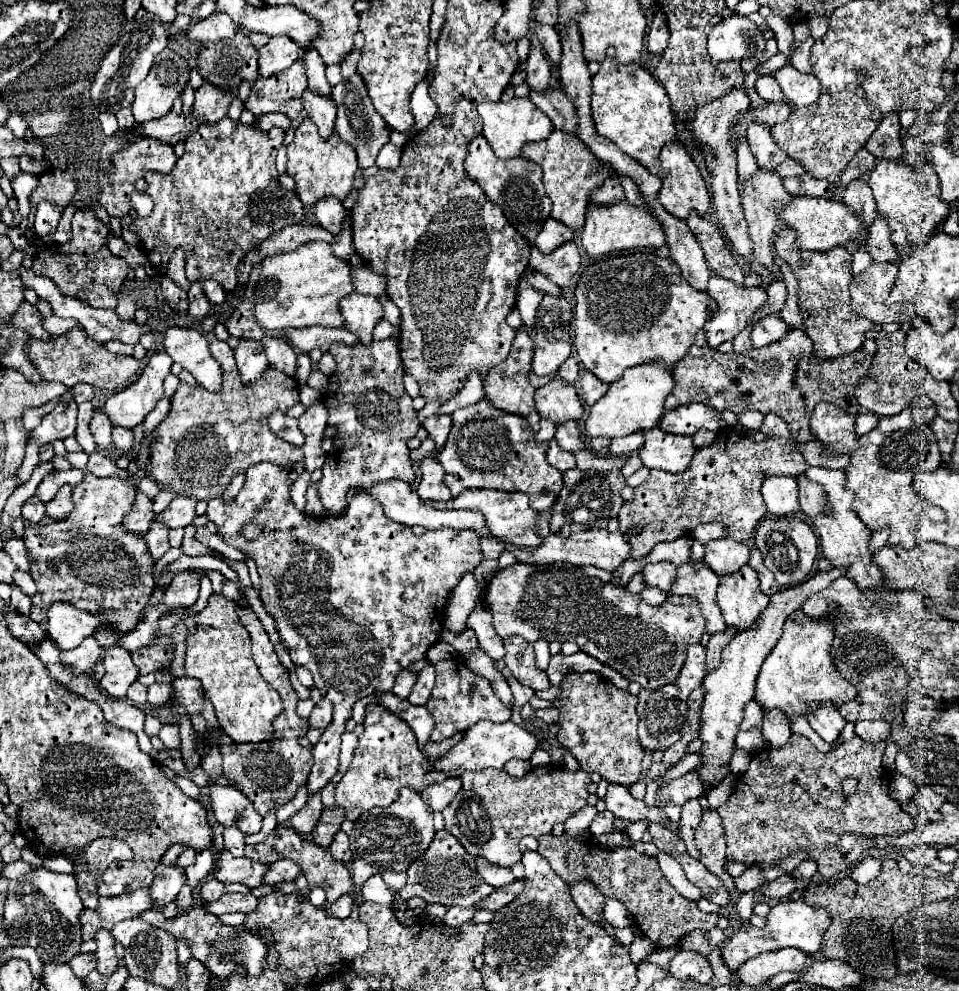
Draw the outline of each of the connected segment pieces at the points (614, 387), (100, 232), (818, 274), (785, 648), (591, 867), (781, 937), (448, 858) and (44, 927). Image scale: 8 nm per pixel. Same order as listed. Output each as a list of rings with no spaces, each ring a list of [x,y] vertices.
[[[646,363],[626,369],[620,379],[610,383],[604,397],[600,397],[600,401],[596,401],[590,407],[590,413],[584,421],[584,435],[614,439],[630,435],[634,431],[656,427],[664,413],[664,401],[670,391],[672,391],[672,369],[668,369],[664,363]]]
[[[76,211],[72,219],[72,239],[64,245],[44,243],[36,253],[36,261],[32,269],[56,281],[56,285],[60,285],[60,289],[64,289],[64,293],[68,293],[70,297],[80,297],[80,293],[84,293],[84,297],[88,297],[88,303],[92,307],[114,309],[116,293],[126,277],[126,263],[122,257],[110,253],[106,245],[106,237],[108,237],[108,227],[102,225],[96,213]]]
[[[782,229],[774,239],[774,249],[780,259],[784,259],[798,277],[798,299],[800,311],[804,317],[804,331],[814,343],[814,351],[818,357],[840,357],[856,351],[864,343],[864,335],[872,329],[872,321],[860,317],[852,311],[850,305],[850,253],[848,249],[832,249],[832,253],[816,253],[816,251],[800,251],[796,245],[798,233],[792,229]]]
[[[832,605],[832,613],[812,619],[804,615],[802,609],[794,611],[788,621],[784,623],[784,633],[774,645],[772,653],[762,663],[758,681],[756,681],[756,701],[762,705],[764,711],[778,707],[782,709],[790,719],[796,719],[798,715],[806,713],[806,705],[816,701],[834,701],[836,707],[840,707],[846,701],[852,701],[856,697],[856,689],[850,681],[844,679],[844,675],[836,669],[834,659],[830,655],[832,639],[836,631],[834,615],[838,611],[838,605]]]
[[[548,833],[538,839],[538,853],[552,865],[552,869],[568,883],[590,879],[602,895],[612,895],[626,905],[638,923],[642,935],[652,943],[654,949],[672,947],[678,939],[694,929],[716,927],[716,913],[702,913],[696,901],[680,897],[666,881],[658,867],[656,857],[638,853],[634,847],[626,849],[602,849],[590,841],[572,841],[564,833],[560,837]]]
[[[800,899],[782,901],[770,909],[770,913],[766,915],[766,925],[762,929],[754,925],[742,925],[740,929],[736,929],[732,937],[722,943],[722,961],[730,971],[736,971],[750,957],[756,957],[760,953],[780,951],[784,947],[798,947],[806,951],[806,955],[812,955],[820,949],[820,941],[828,925],[830,925],[830,917],[824,907],[810,907]]]
[[[446,829],[436,831],[428,851],[420,859],[416,859],[414,865],[408,867],[406,875],[408,875],[406,885],[400,891],[404,901],[412,897],[422,897],[428,903],[440,903],[448,907],[454,907],[454,905],[468,907],[486,899],[488,895],[492,895],[492,891],[496,891],[496,887],[490,887],[484,881],[480,881],[480,875],[476,875],[474,857],[464,853],[464,847]]]
[[[36,867],[30,873],[10,881],[8,899],[4,907],[4,919],[10,941],[12,945],[34,947],[44,963],[68,963],[76,953],[80,953],[82,933],[78,915],[82,909],[84,905],[78,897],[74,875]]]

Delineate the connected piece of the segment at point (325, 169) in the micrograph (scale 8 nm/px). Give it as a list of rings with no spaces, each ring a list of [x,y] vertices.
[[[304,119],[300,127],[294,131],[294,141],[288,145],[288,175],[296,181],[298,185],[298,197],[304,205],[314,205],[318,199],[334,195],[340,201],[346,199],[346,195],[352,189],[352,181],[358,169],[356,161],[356,151],[340,141],[340,137],[334,133],[328,141],[324,141],[312,119]]]

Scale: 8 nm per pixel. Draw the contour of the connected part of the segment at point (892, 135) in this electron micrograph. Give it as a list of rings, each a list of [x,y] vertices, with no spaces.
[[[890,111],[882,117],[878,129],[868,139],[866,149],[876,159],[900,159],[902,143],[900,143],[900,121],[896,111]]]

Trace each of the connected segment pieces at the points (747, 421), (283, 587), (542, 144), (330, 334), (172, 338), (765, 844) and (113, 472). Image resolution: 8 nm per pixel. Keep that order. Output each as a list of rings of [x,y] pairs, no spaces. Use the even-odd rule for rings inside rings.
[[[744,411],[738,415],[738,423],[744,429],[758,429],[762,425],[762,419],[764,419],[764,415],[760,415],[758,411]]]
[[[256,463],[256,465],[250,465],[246,469],[246,481],[244,481],[244,487],[240,489],[240,493],[236,495],[236,499],[232,503],[226,503],[222,497],[214,497],[208,501],[208,519],[214,521],[222,533],[222,539],[240,549],[242,553],[246,553],[248,557],[252,557],[258,565],[258,575],[260,575],[260,599],[266,607],[266,611],[274,617],[276,621],[276,631],[278,635],[282,637],[284,645],[290,649],[290,657],[296,665],[302,665],[306,667],[312,677],[314,677],[314,685],[320,689],[322,697],[328,697],[334,705],[334,719],[332,723],[324,729],[320,741],[314,745],[312,749],[312,755],[314,755],[314,765],[312,765],[312,771],[310,771],[310,777],[308,777],[308,795],[314,795],[318,793],[336,773],[338,773],[338,755],[340,755],[340,735],[344,733],[344,723],[346,719],[350,719],[350,711],[352,711],[352,705],[360,699],[360,697],[366,697],[374,691],[390,691],[392,685],[394,685],[394,679],[396,675],[408,667],[408,663],[412,661],[418,661],[418,659],[424,659],[426,657],[426,651],[432,643],[438,641],[438,635],[440,635],[440,629],[442,629],[442,621],[444,621],[444,611],[446,609],[446,601],[448,601],[448,593],[452,591],[452,585],[456,585],[456,581],[460,579],[460,573],[468,573],[468,571],[474,571],[478,567],[478,563],[482,561],[482,555],[480,555],[480,549],[478,549],[478,537],[476,533],[468,533],[468,531],[460,531],[460,529],[438,529],[438,531],[426,531],[422,535],[414,535],[410,527],[402,525],[402,523],[396,523],[392,519],[388,519],[380,507],[380,503],[366,491],[360,491],[348,505],[346,513],[340,515],[340,517],[310,517],[306,515],[304,511],[296,509],[296,505],[292,503],[290,499],[290,473],[278,465],[272,465],[272,463]],[[246,521],[256,521],[264,533],[256,539],[256,541],[248,541],[242,537],[240,529]]]
[[[552,131],[552,135],[544,141],[526,143],[522,147],[522,155],[542,165],[544,169],[544,187],[548,197],[552,199],[552,217],[568,225],[572,231],[580,231],[584,227],[584,213],[592,189],[600,187],[604,179],[610,177],[612,173],[610,165],[606,167],[606,163],[596,159],[596,155],[588,149],[588,145],[584,145],[578,137],[564,131]]]
[[[304,327],[304,329],[286,329],[286,341],[290,345],[296,345],[298,351],[308,353],[310,349],[320,349],[320,351],[328,351],[328,347],[334,341],[342,341],[346,345],[354,345],[358,343],[356,333],[348,331],[346,327]]]
[[[170,327],[164,335],[164,349],[166,353],[172,357],[172,361],[180,363],[182,369],[186,369],[188,373],[192,373],[192,377],[202,383],[208,391],[218,391],[222,385],[222,367],[220,363],[212,357],[210,347],[206,337],[196,331],[196,329],[186,329],[186,327]]]
[[[792,735],[784,747],[754,753],[754,757],[748,763],[748,769],[738,777],[734,793],[718,809],[724,831],[730,833],[726,859],[744,865],[770,863],[774,859],[786,857],[790,851],[796,851],[800,847],[822,851],[826,845],[836,843],[844,831],[888,835],[888,821],[912,821],[912,817],[900,807],[900,803],[888,795],[892,777],[882,767],[884,747],[886,747],[884,741],[868,743],[856,735],[854,739],[840,743],[836,749],[830,749],[828,753],[820,753],[810,743],[810,739],[802,735]],[[846,777],[858,779],[858,789],[852,795],[842,793],[842,781]]]
[[[98,451],[89,455],[85,472],[92,473],[97,477],[116,476],[122,480],[127,480],[130,476],[126,469],[120,469],[114,460],[108,459]]]

